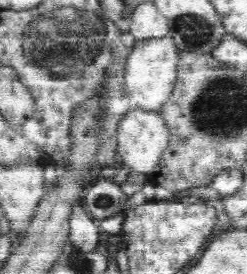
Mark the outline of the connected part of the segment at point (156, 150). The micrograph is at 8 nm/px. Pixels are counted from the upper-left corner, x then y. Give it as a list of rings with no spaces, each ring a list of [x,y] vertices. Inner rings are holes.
[[[132,107],[118,125],[117,129],[118,153],[127,166],[135,174],[154,173],[159,165],[162,154],[167,150],[170,143],[170,130],[162,119],[159,111],[146,111]]]

